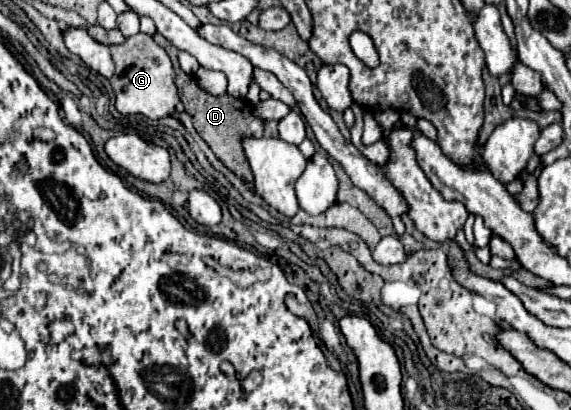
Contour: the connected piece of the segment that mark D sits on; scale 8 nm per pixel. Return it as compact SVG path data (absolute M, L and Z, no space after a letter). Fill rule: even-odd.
M174 64L174 70L176 70L176 86L178 86L180 100L182 100L184 108L186 108L186 112L190 114L196 132L206 140L206 144L224 162L224 166L228 166L244 182L252 182L254 176L252 176L250 164L246 162L242 142L244 142L244 138L262 138L264 122L252 114L252 108L250 108L248 102L238 100L238 98L230 96L230 94L212 96L212 94L204 92L198 86L196 78L192 74L186 74L178 64Z

